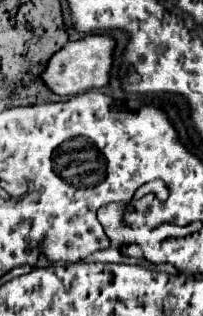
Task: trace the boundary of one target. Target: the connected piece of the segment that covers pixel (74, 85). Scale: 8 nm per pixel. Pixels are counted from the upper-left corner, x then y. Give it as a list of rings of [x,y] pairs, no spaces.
[[[90,34],[80,40],[70,40],[48,62],[42,78],[46,86],[60,96],[74,96],[92,88],[102,88],[110,82],[110,70],[114,64],[116,40],[108,34]]]

